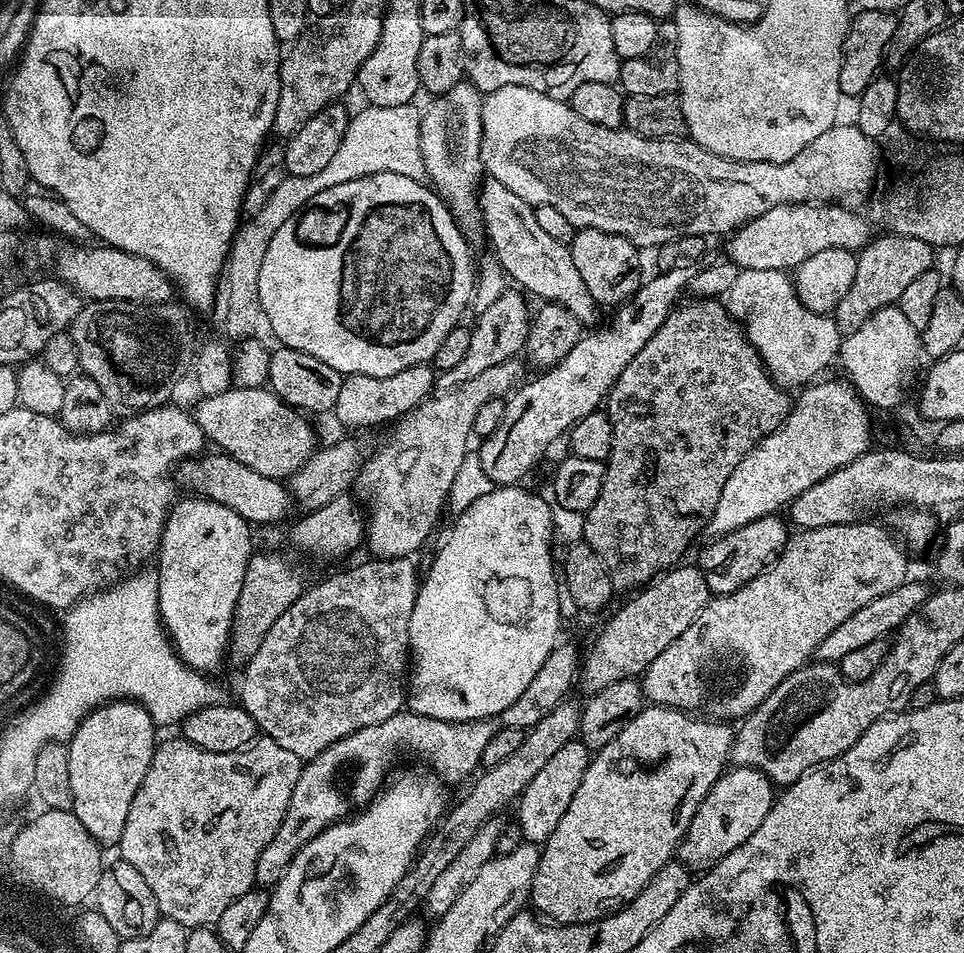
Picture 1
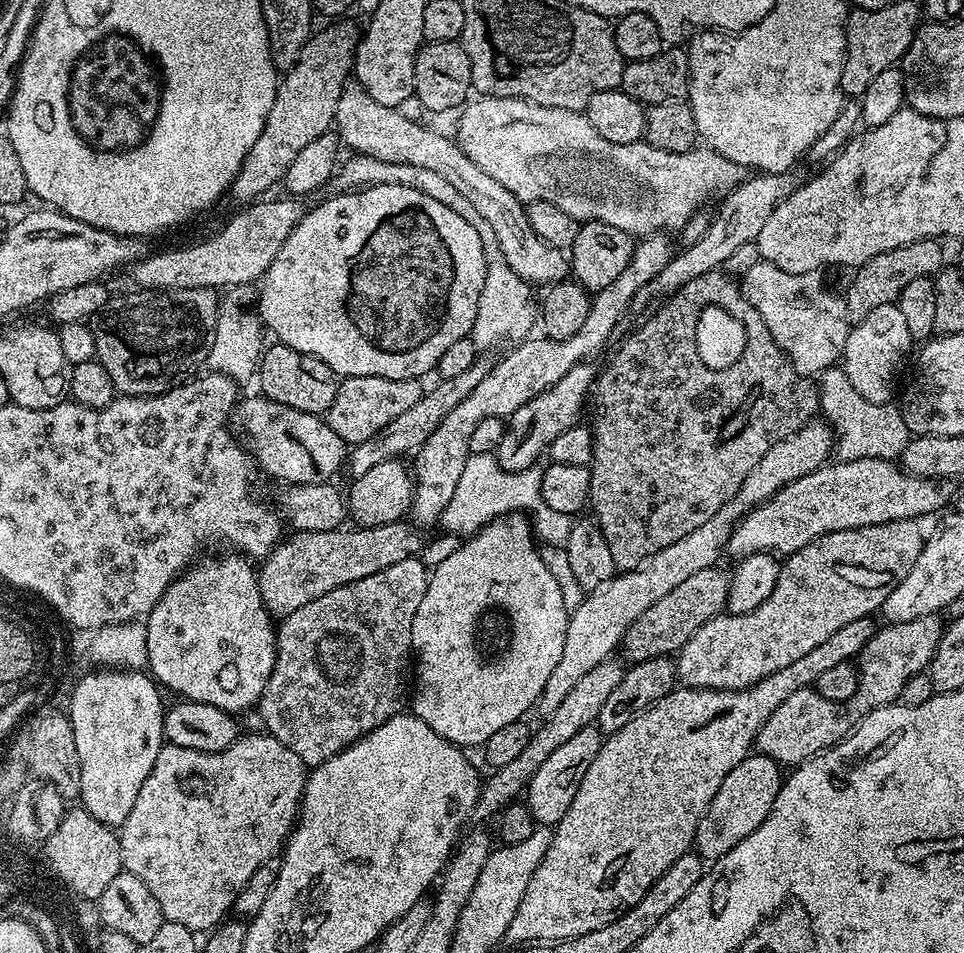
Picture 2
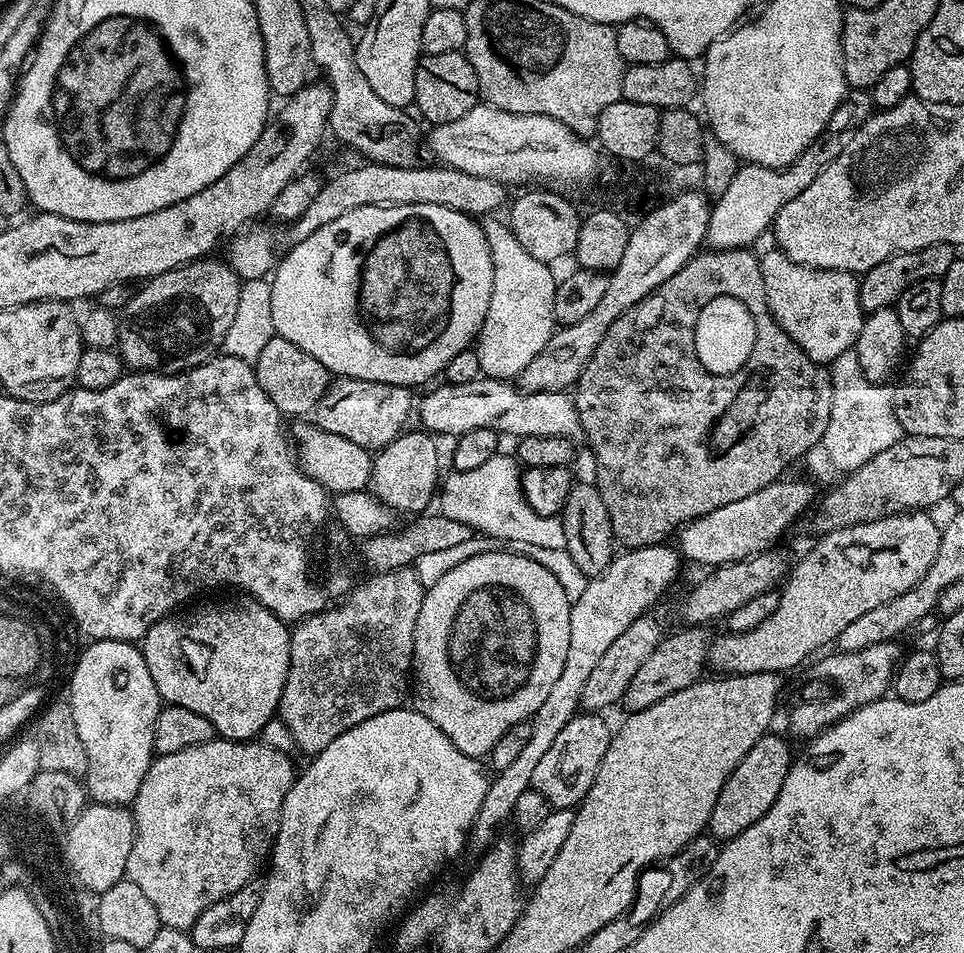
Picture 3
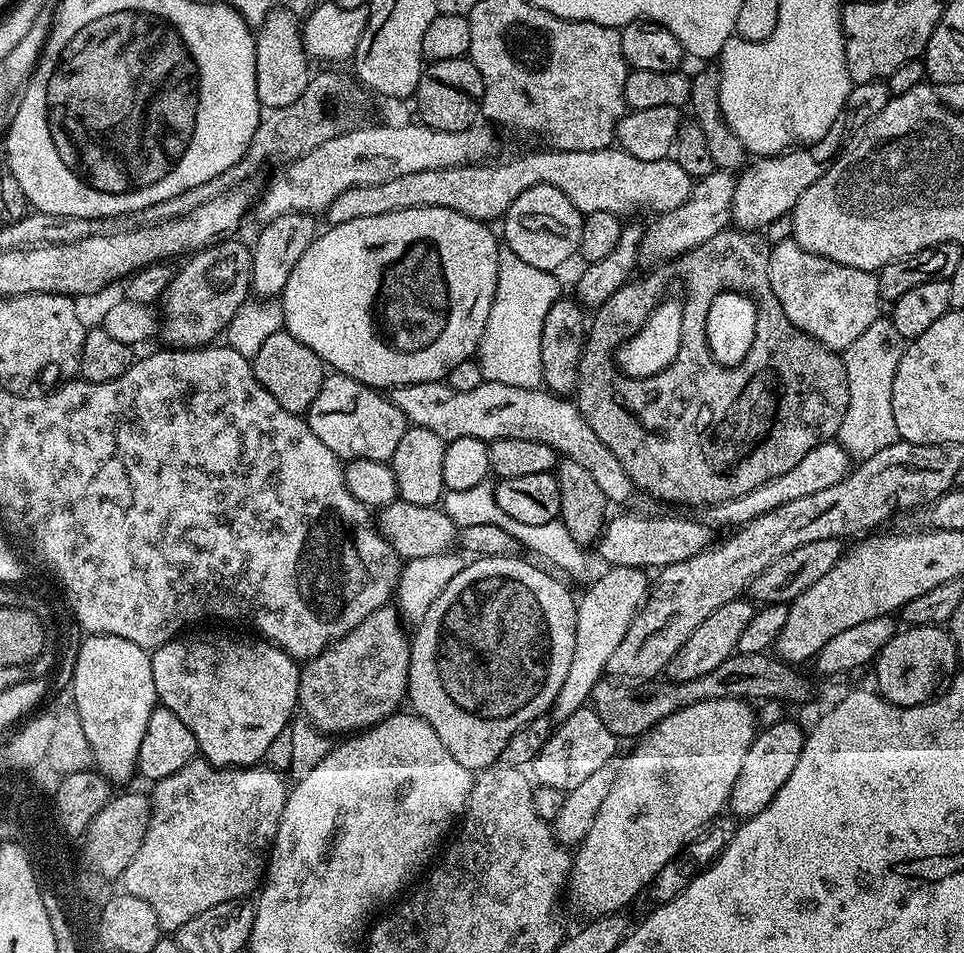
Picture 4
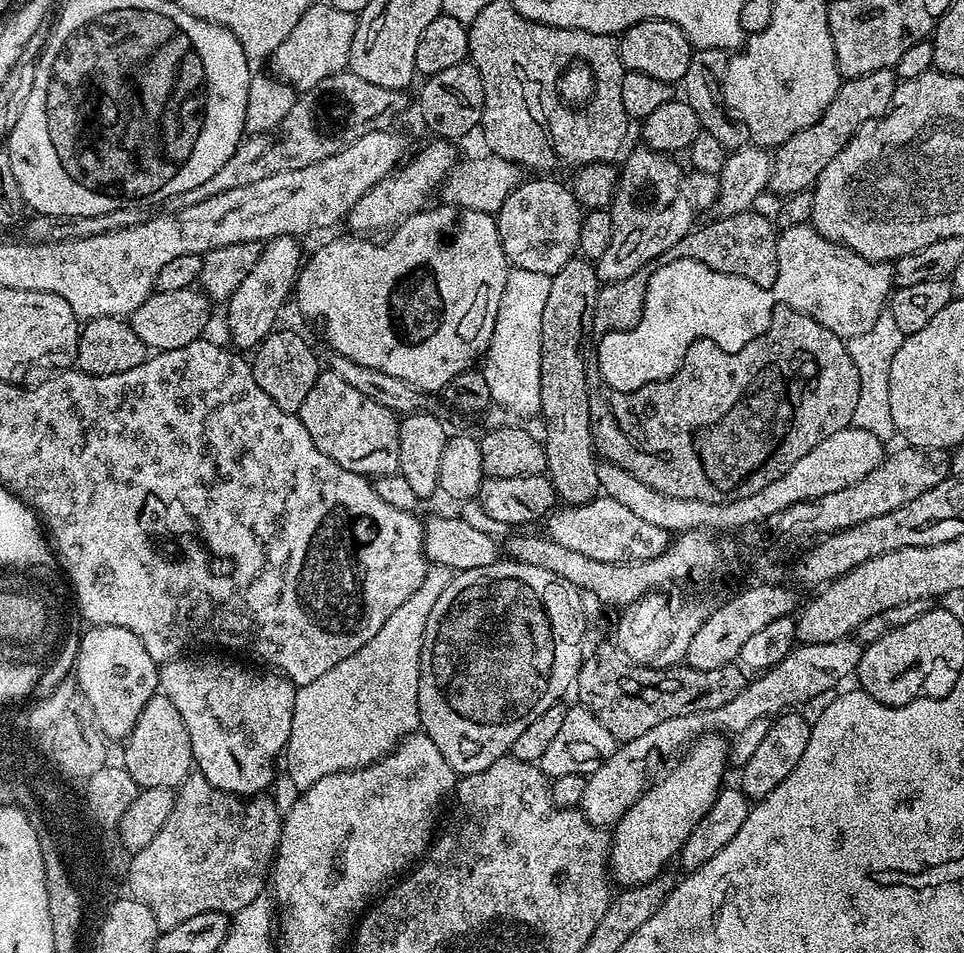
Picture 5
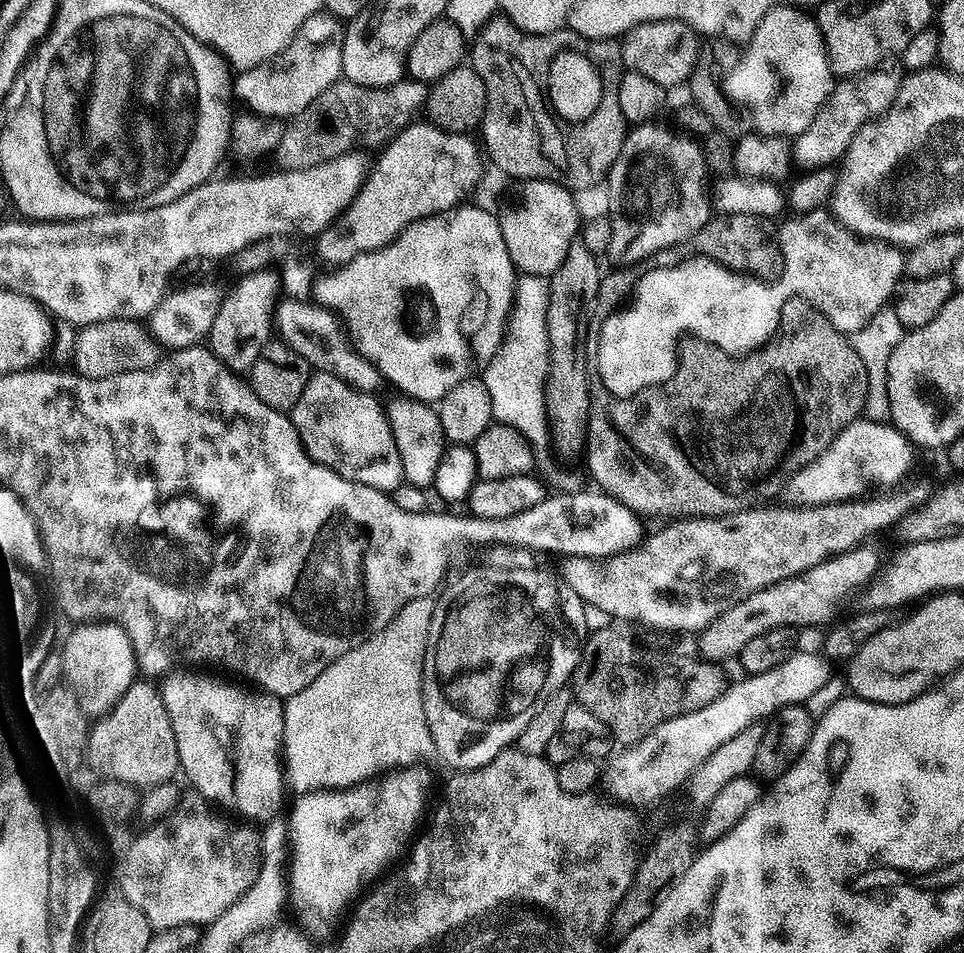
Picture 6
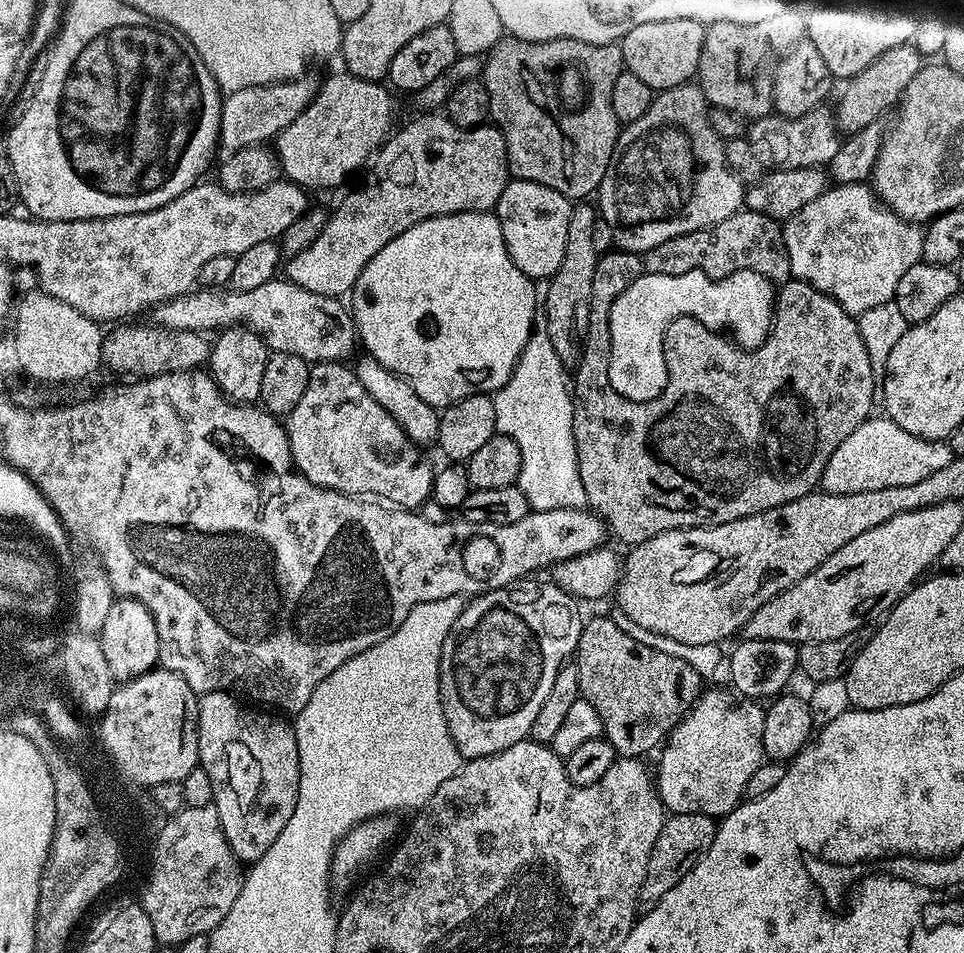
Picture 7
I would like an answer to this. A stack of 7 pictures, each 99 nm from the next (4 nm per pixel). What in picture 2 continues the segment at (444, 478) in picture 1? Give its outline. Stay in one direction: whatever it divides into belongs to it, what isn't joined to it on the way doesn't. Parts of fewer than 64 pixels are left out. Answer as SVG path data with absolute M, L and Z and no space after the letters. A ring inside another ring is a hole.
M664 234L645 236L633 247L632 257L626 270L622 270L622 274L618 274L618 278L614 278L614 282L610 282L610 286L606 286L601 292L595 293L591 297L590 314L586 314L586 322L582 322L578 334L570 334L565 340L529 338L520 341L511 350L505 351L503 353L505 356L497 364L493 363L489 367L486 378L482 378L482 382L478 382L478 386L474 386L474 390L470 390L470 398L462 398L462 402L458 402L458 406L454 406L454 410L450 410L450 414L446 414L446 418L442 418L438 430L434 430L426 438L423 446L418 449L414 456L416 468L414 464L414 487L412 489L410 516L417 525L425 526L424 524L432 523L435 525L439 521L440 515L446 509L447 502L453 497L458 478L461 477L462 470L465 469L466 460L469 456L470 434L474 434L474 426L478 426L478 422L482 422L482 418L497 414L510 414L514 410L518 410L518 406L522 406L530 398L540 394L542 390L554 386L554 382L558 382L558 378L562 378L570 370L574 370L576 364L585 363L603 346L604 342L611 336L616 323L627 312L628 307L633 307L636 295L640 293L642 286L649 284L658 274L658 270L662 270L662 266L666 266L666 262L672 260L674 244L672 248L671 242L666 237L667 235Z

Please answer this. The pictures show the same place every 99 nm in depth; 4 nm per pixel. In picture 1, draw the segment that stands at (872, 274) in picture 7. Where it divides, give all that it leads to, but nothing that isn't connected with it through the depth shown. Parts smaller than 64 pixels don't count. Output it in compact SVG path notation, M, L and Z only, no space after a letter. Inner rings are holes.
M742 270L726 293L726 307L733 320L742 322L742 331L760 356L764 369L785 390L811 385L821 375L819 372L839 357L840 327L831 315L816 313L802 304L788 272Z

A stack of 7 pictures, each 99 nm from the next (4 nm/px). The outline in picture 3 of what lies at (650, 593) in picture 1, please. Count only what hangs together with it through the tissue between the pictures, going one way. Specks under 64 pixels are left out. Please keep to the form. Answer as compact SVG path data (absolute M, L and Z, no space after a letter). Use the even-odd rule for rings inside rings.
M779 547L739 560L736 564L722 564L711 569L709 576L704 576L692 588L692 593L684 600L684 621L688 626L708 626L711 620L723 621L738 606L746 606L750 598L766 594L777 586L783 585L790 573L790 560Z

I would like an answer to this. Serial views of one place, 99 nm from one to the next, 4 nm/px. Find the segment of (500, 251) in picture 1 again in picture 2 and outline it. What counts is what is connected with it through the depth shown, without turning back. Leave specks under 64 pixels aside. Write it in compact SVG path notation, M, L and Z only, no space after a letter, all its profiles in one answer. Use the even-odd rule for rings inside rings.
M349 83L342 90L342 98L338 98L335 131L339 139L353 153L370 158L378 158L382 162L394 162L406 166L418 166L422 170L434 170L434 174L442 174L446 182L450 182L474 205L480 215L485 216L488 225L498 238L498 247L510 265L510 270L518 274L518 278L528 281L533 286L547 286L563 280L569 275L570 260L561 249L550 246L534 234L534 226L530 226L525 201L520 200L502 182L490 178L482 166L470 162L460 145L451 135L443 136L424 124L415 124L403 116L400 108L382 106L382 102L374 102L370 94L359 84Z

